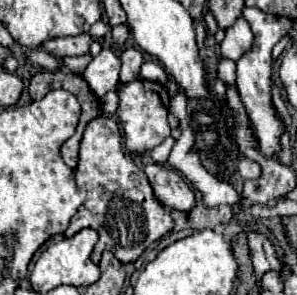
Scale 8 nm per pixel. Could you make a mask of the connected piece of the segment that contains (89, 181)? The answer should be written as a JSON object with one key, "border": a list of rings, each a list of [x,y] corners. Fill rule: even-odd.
{"border":[[[98,117],[88,123],[82,143],[80,161],[76,167],[78,189],[86,191],[86,201],[72,217],[66,237],[76,235],[84,227],[98,231],[98,243],[92,253],[92,261],[100,263],[102,251],[114,251],[120,263],[136,261],[152,243],[162,239],[174,229],[174,221],[166,207],[156,199],[146,173],[134,163],[132,155],[122,145],[122,133],[116,121],[108,117]]]}

